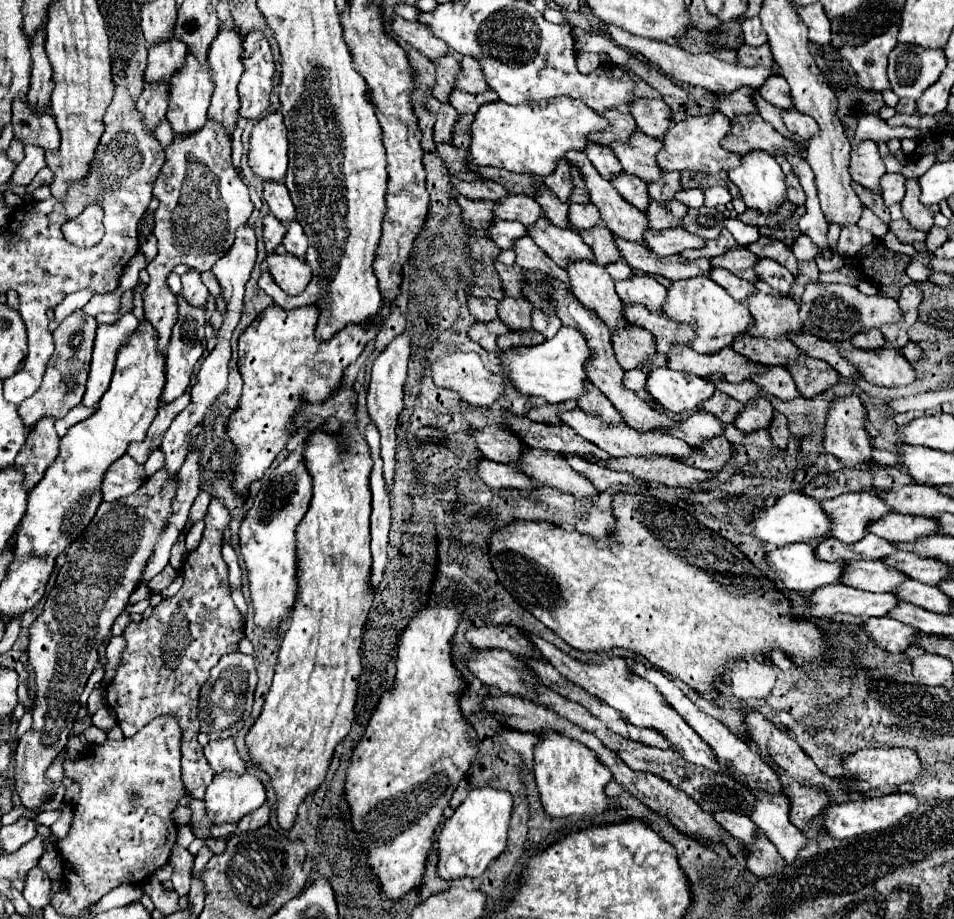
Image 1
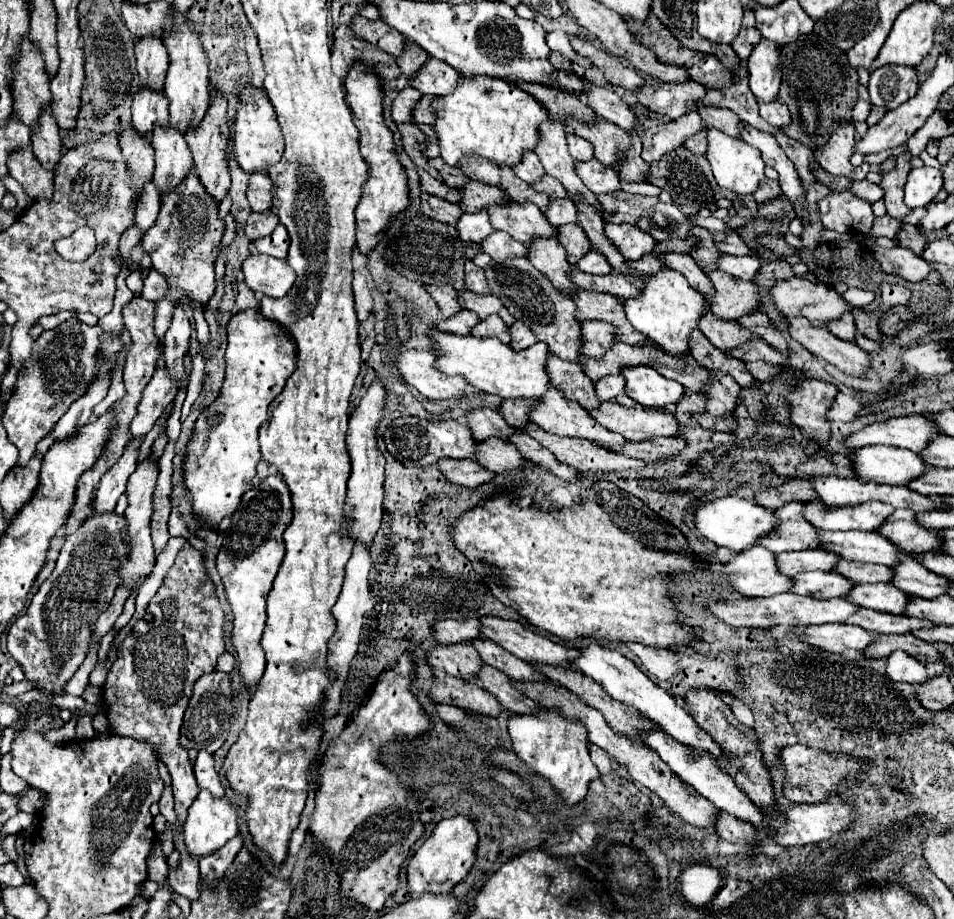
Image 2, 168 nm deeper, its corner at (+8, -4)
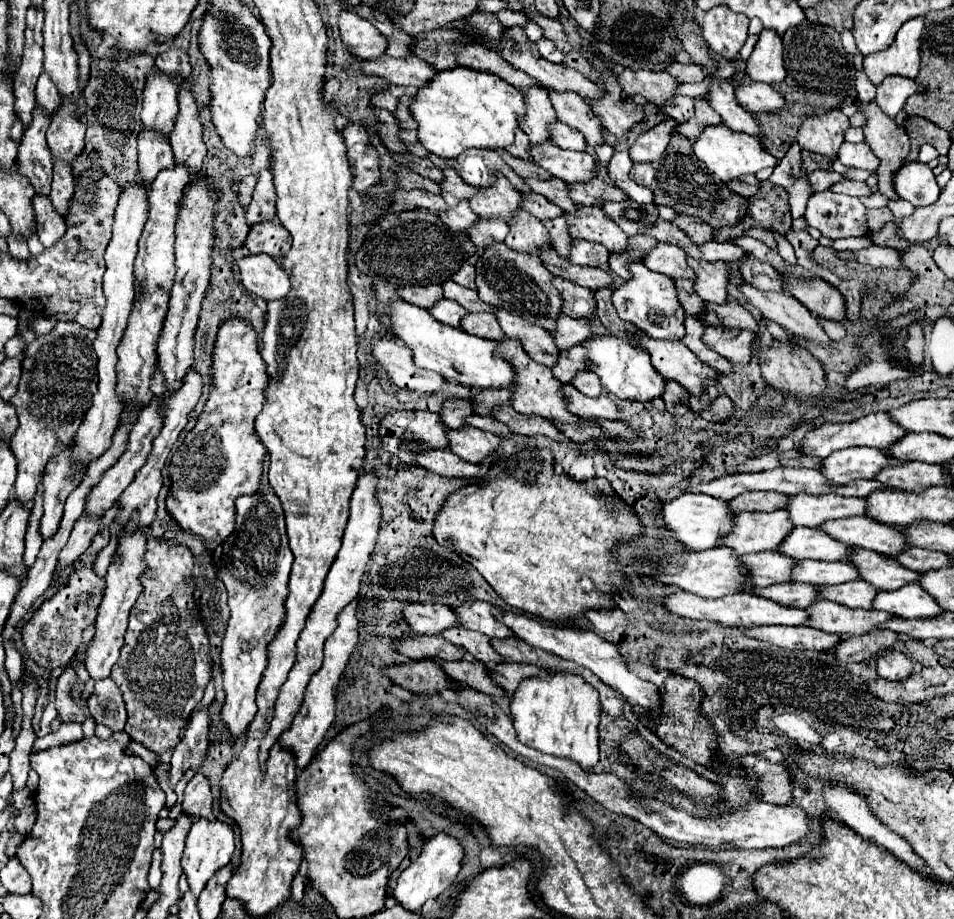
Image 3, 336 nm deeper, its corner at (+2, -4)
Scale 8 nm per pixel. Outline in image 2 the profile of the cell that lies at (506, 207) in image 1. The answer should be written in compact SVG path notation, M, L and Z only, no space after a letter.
M471 180L463 190L463 200L461 200L461 208L463 212L479 212L479 210L487 210L493 204L509 204L509 196L495 186L489 184L479 184L477 180Z

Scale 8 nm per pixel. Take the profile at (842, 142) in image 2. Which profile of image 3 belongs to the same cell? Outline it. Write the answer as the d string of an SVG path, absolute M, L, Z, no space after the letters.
M839 110L813 112L809 114L797 132L797 142L801 148L819 152L827 158L835 158L837 148L843 142L843 130L849 128L849 118Z

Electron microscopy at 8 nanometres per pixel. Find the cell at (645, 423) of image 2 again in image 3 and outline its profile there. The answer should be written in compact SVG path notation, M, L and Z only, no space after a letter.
M563 384L561 388L563 388L563 396L567 400L567 408L575 416L587 418L591 422L593 422L593 418L609 418L609 420L619 418L619 410L617 410L613 398L609 398L609 396L589 398L589 396L577 392L571 384Z

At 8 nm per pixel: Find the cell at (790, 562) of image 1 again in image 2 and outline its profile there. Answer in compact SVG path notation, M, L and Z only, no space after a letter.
M753 546L731 558L725 566L731 586L743 596L775 596L793 588L793 578L783 576L775 564L775 554L763 546Z

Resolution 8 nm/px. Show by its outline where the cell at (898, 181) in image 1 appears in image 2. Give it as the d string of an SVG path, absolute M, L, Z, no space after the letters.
M859 180L859 182L853 182L851 184L851 192L867 202L877 202L877 200L883 200L883 188L879 188L879 184L873 184L869 180Z

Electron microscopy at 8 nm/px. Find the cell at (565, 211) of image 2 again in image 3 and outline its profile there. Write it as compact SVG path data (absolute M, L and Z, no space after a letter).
M523 192L521 194L521 208L529 210L535 218L539 220L549 220L549 218L557 218L563 214L561 208L557 208L555 204L551 204L547 198L535 194L535 192Z

